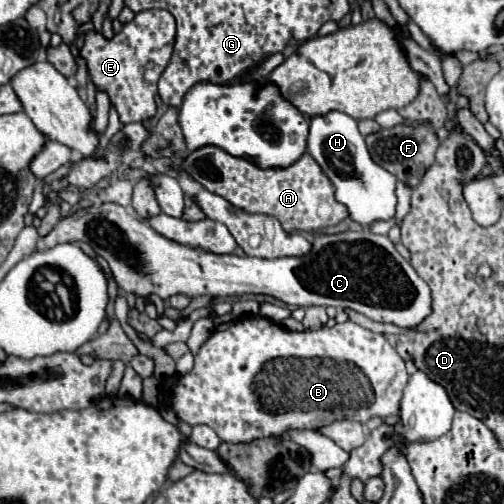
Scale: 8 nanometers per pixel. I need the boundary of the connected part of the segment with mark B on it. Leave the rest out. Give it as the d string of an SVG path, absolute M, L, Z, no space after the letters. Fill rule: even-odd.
M260 315L256 317L244 317L244 319L236 319L234 325L226 331L214 331L210 335L210 339L200 347L198 355L196 355L196 361L194 361L194 369L186 375L172 375L164 381L164 389L168 389L166 397L170 399L170 407L174 409L176 417L186 421L190 427L194 425L208 425L212 427L218 437L224 441L224 443L252 443L256 439L266 439L266 437L284 437L288 431L296 429L296 431L304 431L304 429L320 429L320 427L326 427L326 425L332 425L334 421L340 421L340 419L352 419L352 421L360 421L360 423L366 423L370 417L390 417L390 415L396 415L398 413L398 407L400 407L400 397L402 397L402 389L404 385L408 383L408 373L406 373L406 367L404 367L404 361L402 357L396 353L396 349L384 339L384 335L376 335L352 321L346 321L346 323L338 323L336 327L324 326L320 329L302 331L302 333L296 333L296 331L286 331L284 327L280 327L278 323L272 323Z

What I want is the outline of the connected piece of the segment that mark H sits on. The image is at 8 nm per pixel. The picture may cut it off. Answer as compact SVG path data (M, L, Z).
M332 111L324 117L310 121L308 153L322 167L324 175L334 185L334 197L348 209L348 217L360 227L368 229L376 221L388 221L396 215L396 175L376 165L366 149L364 137L352 117L340 111Z

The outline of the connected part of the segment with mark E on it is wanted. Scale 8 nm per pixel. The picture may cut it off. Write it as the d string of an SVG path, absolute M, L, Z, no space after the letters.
M150 9L150 11L138 13L110 41L96 31L90 31L86 35L86 43L80 55L86 59L90 79L96 83L96 87L108 91L110 101L118 109L122 123L148 121L150 117L154 117L156 85L158 85L160 73L170 61L174 33L176 33L174 17L164 9Z

